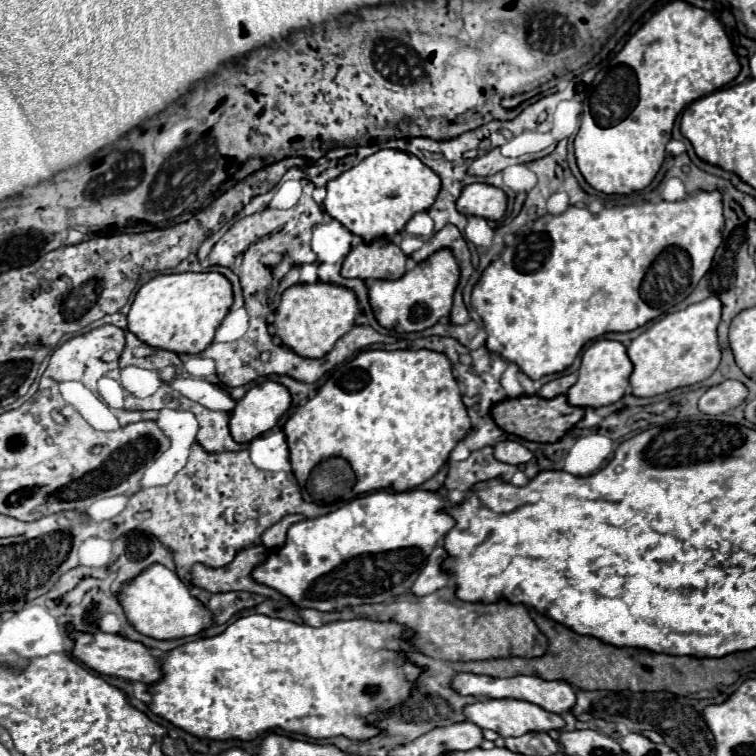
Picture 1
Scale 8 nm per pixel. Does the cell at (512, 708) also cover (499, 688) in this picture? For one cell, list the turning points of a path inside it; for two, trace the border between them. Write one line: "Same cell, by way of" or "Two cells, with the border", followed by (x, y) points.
Two cells, with the border (474, 699), (520, 699), (529, 701), (529, 703), (535, 703), (535, 705), (539, 705), (539, 707), (551, 713), (562, 715)

